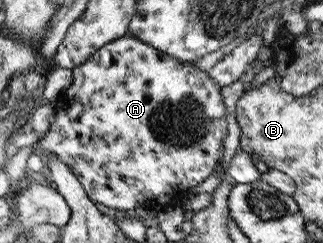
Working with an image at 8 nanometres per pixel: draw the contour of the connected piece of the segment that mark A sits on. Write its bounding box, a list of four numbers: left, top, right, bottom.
[29,35,228,212]

